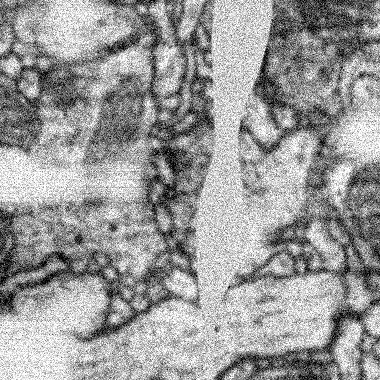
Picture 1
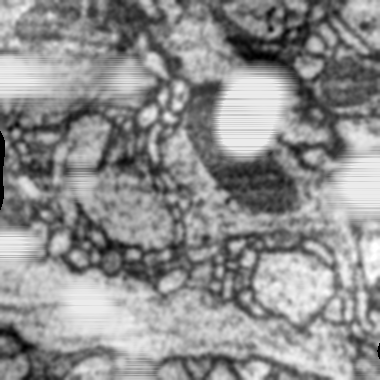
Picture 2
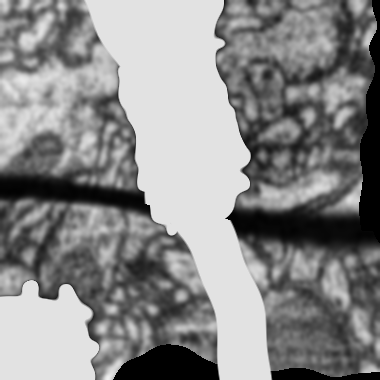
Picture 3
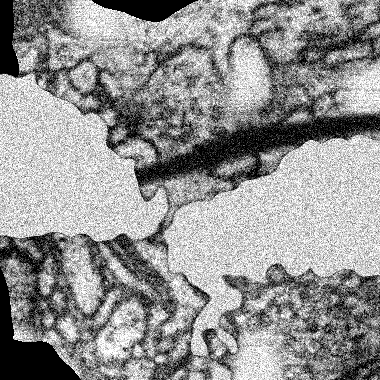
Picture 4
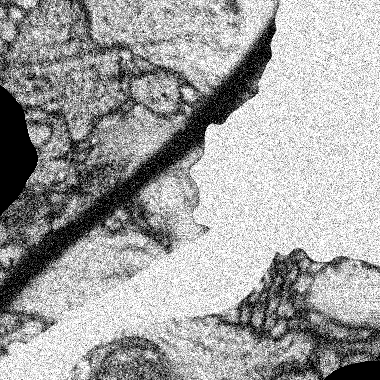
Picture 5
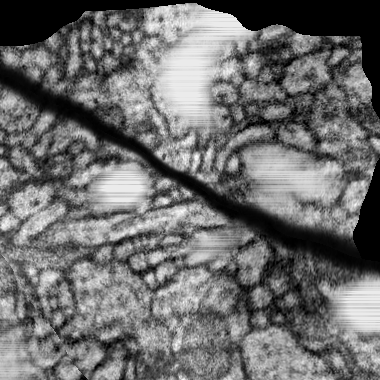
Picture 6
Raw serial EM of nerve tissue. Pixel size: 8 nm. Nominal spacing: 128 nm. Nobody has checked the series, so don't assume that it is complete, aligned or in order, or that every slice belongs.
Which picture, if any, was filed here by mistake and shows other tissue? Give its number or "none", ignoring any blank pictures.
4

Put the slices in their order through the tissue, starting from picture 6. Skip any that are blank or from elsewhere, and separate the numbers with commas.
6, 3, 5, 2, 1

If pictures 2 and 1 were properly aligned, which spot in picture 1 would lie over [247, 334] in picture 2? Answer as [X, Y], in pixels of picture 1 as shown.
[115, 365]

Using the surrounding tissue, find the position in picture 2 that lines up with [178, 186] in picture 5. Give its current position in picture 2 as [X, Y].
[168, 240]

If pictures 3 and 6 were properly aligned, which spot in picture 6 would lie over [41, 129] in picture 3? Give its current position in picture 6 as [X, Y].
[225, 184]

